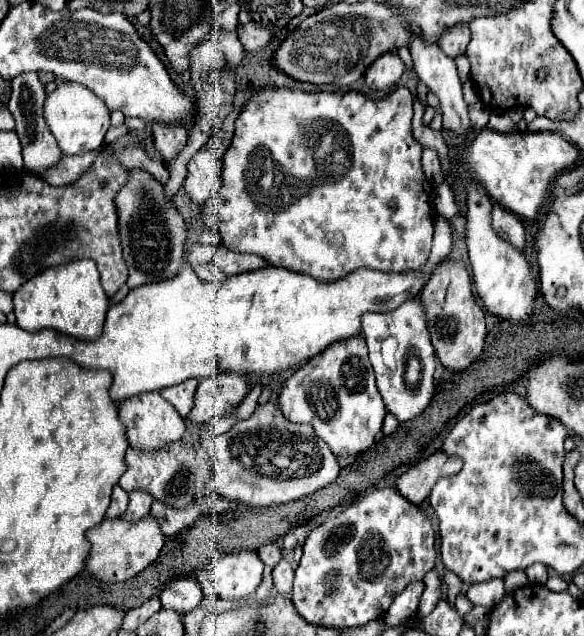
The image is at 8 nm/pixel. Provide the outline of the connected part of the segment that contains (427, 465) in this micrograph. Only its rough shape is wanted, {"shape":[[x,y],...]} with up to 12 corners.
{"shape":[[436,452],[398,476],[396,490],[420,506],[438,478],[462,468]]}

